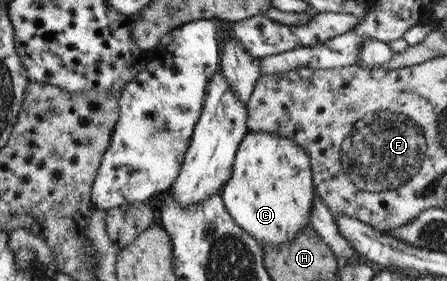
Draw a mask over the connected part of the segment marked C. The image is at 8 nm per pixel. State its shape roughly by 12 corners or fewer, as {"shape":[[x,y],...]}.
{"shape":[[247,131],[219,197],[260,246],[290,243],[315,199],[291,140]]}

